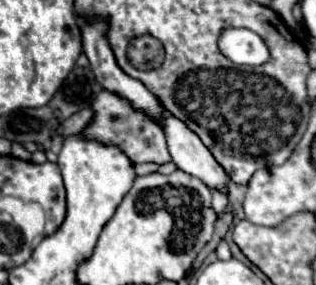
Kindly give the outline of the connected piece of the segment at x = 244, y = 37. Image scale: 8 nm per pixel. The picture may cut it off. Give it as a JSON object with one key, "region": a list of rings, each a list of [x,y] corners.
{"region":[[[227,28],[219,36],[219,50],[235,64],[261,66],[269,62],[269,48],[255,32],[247,28]]]}

